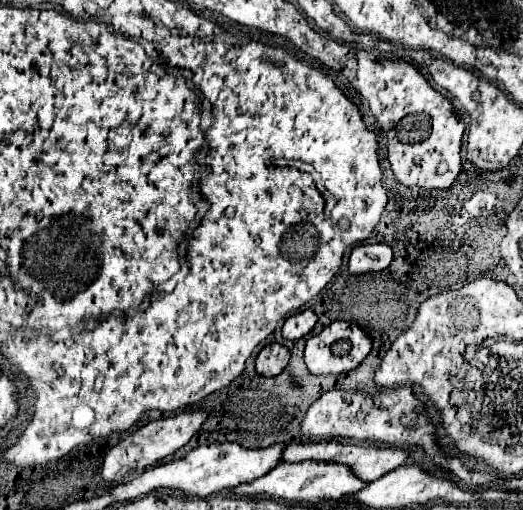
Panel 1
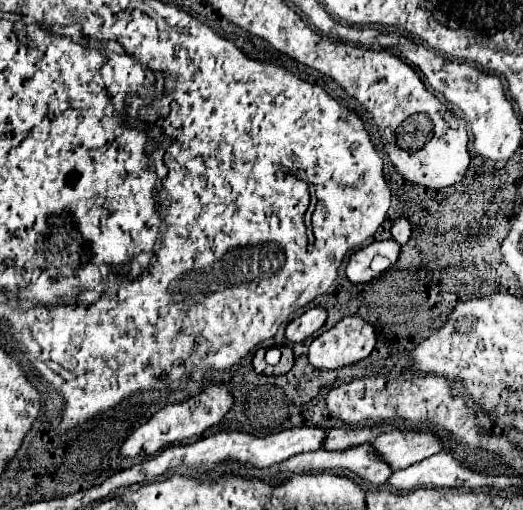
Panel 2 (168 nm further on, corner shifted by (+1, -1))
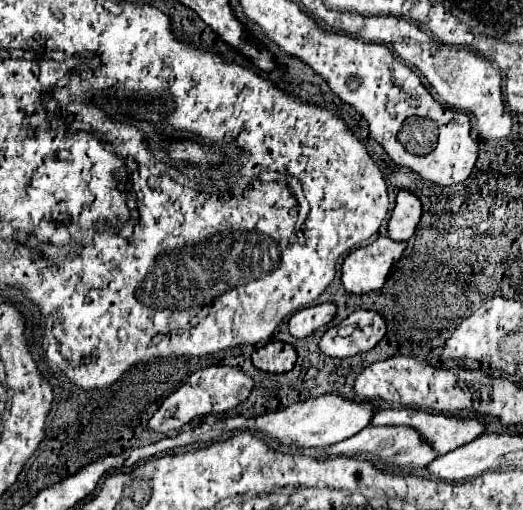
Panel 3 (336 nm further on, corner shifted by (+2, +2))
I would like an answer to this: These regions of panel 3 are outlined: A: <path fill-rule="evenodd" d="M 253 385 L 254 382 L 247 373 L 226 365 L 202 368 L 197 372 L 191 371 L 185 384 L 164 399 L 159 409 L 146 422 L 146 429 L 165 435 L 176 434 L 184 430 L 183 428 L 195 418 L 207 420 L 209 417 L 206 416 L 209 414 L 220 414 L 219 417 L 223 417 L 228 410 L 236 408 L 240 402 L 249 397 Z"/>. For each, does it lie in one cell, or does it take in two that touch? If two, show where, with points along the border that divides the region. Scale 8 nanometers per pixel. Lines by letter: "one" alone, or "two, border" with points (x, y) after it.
A: one

